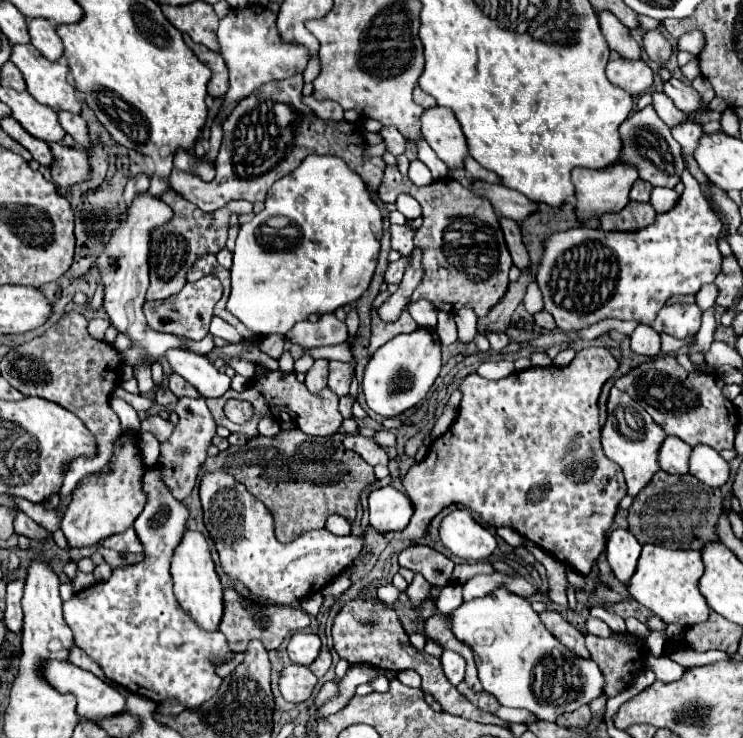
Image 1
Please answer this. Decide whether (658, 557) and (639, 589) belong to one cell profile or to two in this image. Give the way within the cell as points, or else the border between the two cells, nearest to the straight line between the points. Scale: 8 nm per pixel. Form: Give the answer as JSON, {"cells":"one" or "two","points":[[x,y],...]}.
{"cells":"one","points":[[651,576]]}

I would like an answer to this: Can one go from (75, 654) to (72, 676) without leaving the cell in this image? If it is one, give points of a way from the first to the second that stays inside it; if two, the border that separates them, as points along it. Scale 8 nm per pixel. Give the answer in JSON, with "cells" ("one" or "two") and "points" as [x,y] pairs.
{"cells":"two","points":[[68,661],[71,661],[75,666],[83,670],[92,672],[106,683],[109,682]]}

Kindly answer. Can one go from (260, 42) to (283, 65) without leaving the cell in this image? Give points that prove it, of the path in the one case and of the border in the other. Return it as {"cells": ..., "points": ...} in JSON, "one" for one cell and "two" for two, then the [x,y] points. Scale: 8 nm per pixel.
{"cells":"one","points":[[268,54]]}

